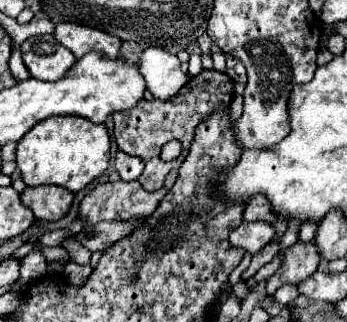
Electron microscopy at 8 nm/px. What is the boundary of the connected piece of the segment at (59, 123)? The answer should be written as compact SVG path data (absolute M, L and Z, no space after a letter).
M50 117L40 121L22 137L16 149L16 163L28 187L58 185L72 193L78 193L108 169L110 137L104 125L96 125L84 117Z

